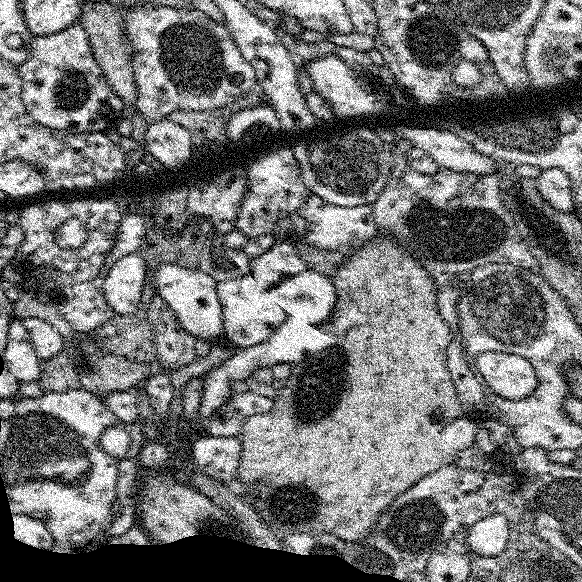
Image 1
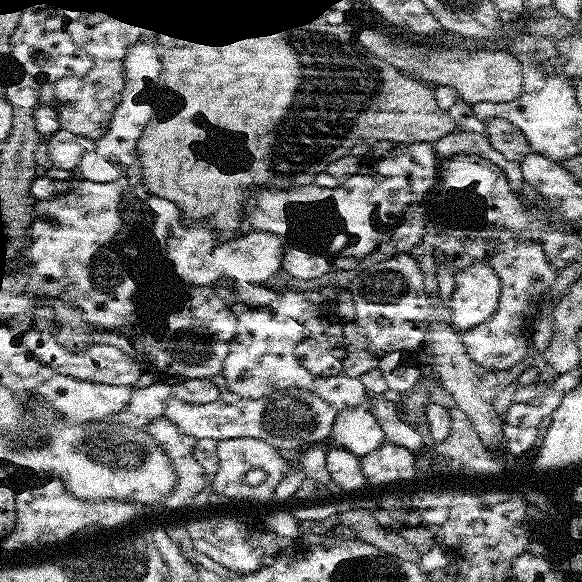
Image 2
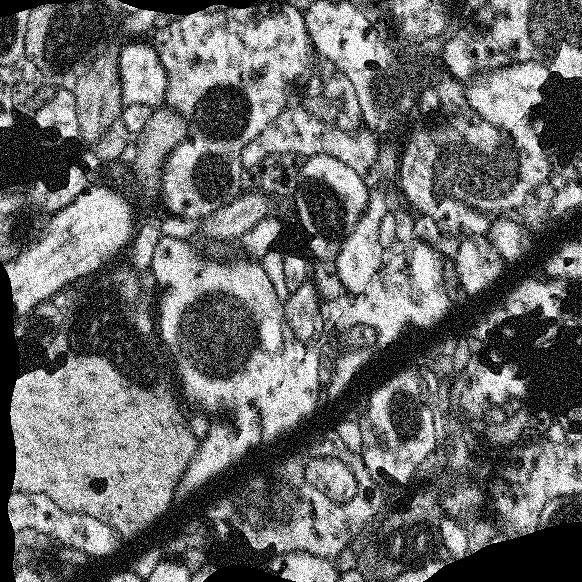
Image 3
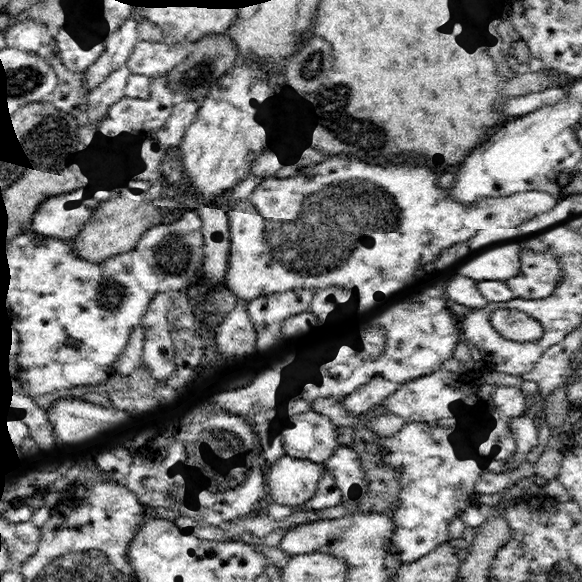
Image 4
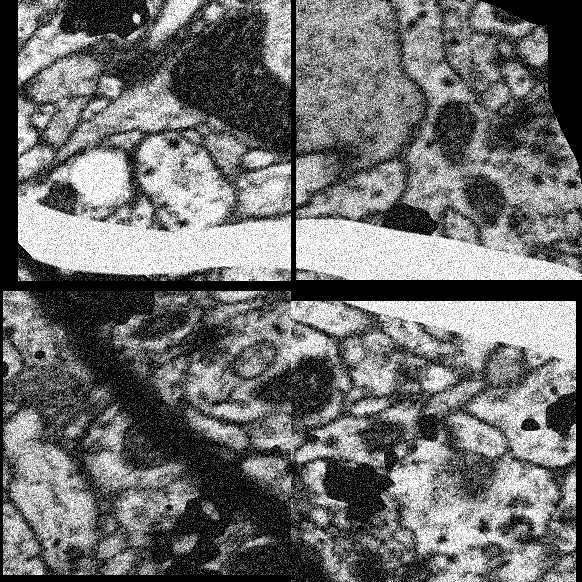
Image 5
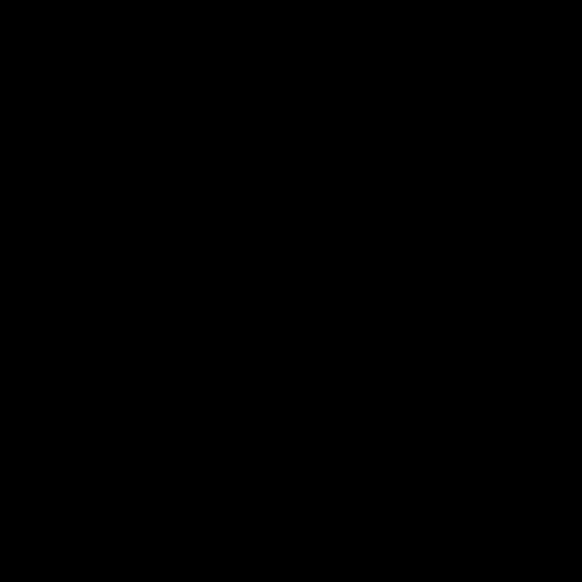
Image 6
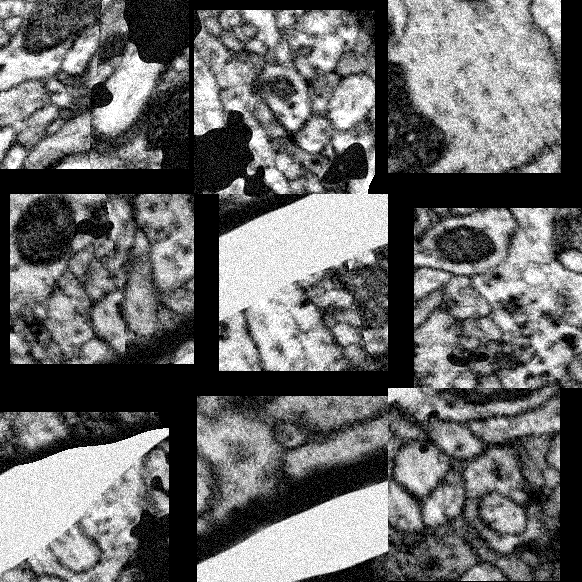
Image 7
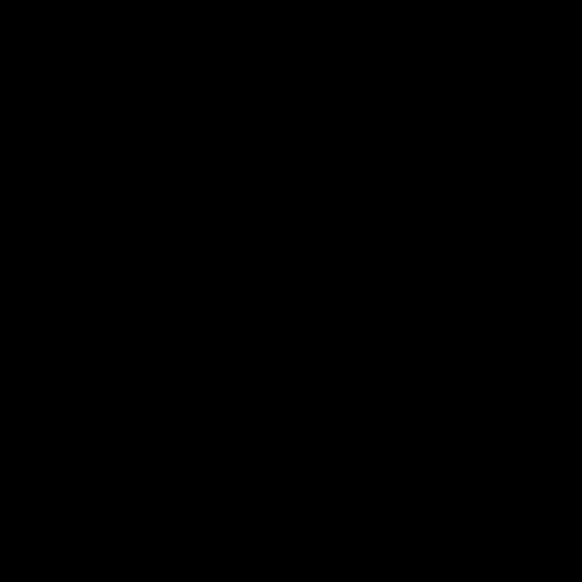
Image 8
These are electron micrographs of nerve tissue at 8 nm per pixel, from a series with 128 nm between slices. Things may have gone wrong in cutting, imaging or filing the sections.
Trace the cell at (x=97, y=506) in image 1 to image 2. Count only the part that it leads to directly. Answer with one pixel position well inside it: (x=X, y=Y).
(x=548, y=115)

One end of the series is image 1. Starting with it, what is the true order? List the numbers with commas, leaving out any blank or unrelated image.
1, 2, 5, 7, 3, 4

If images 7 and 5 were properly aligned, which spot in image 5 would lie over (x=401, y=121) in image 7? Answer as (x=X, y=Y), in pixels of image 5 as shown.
(x=253, y=82)

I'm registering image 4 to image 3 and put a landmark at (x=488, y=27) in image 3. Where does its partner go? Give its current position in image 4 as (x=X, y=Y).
(x=72, y=517)

